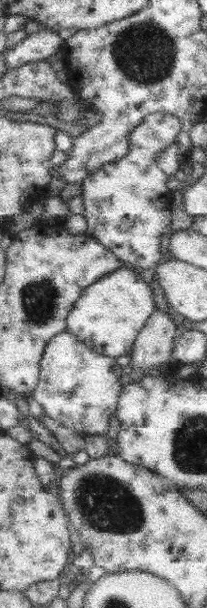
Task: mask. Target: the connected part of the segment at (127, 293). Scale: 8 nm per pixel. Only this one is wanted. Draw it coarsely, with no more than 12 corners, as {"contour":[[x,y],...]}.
{"contour":[[118,269],[86,289],[67,330],[131,355],[156,301],[148,274]]}

